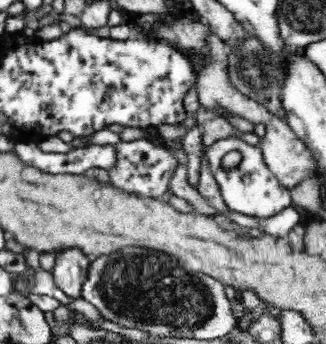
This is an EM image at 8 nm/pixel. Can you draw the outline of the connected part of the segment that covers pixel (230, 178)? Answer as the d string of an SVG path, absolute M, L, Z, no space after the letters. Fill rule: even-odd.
M229 138L215 143L208 152L210 170L216 179L219 190L229 211L250 217L272 217L277 211L292 205L290 191L271 173L265 162L265 154L261 147L253 147L240 138ZM231 151L241 154L241 162L237 167L225 170L222 158Z

